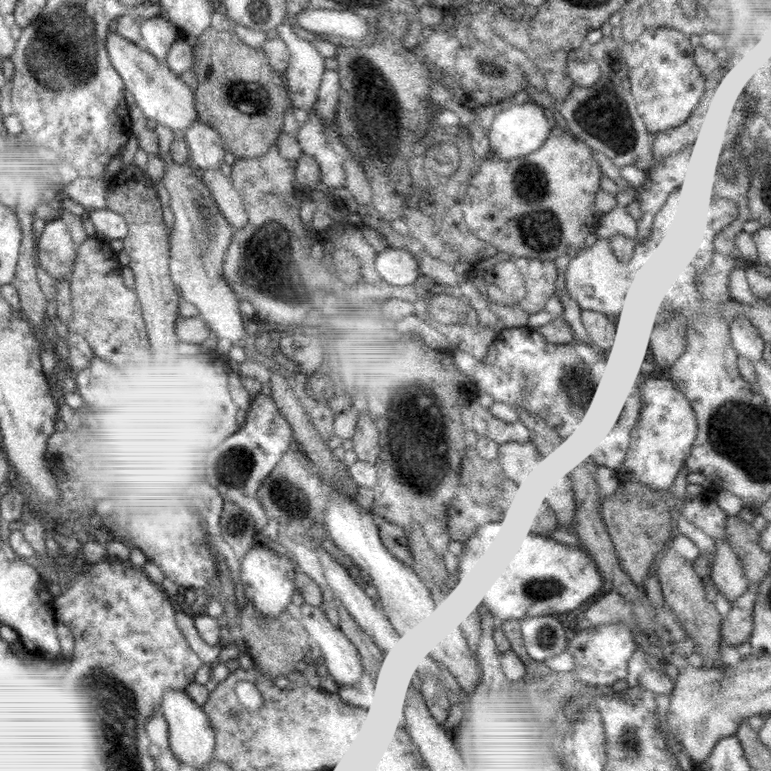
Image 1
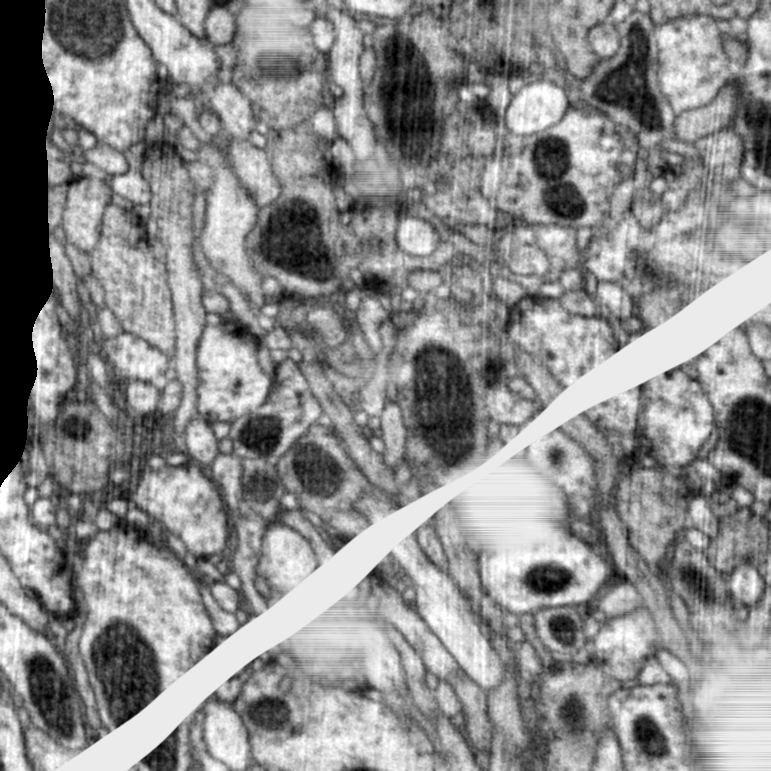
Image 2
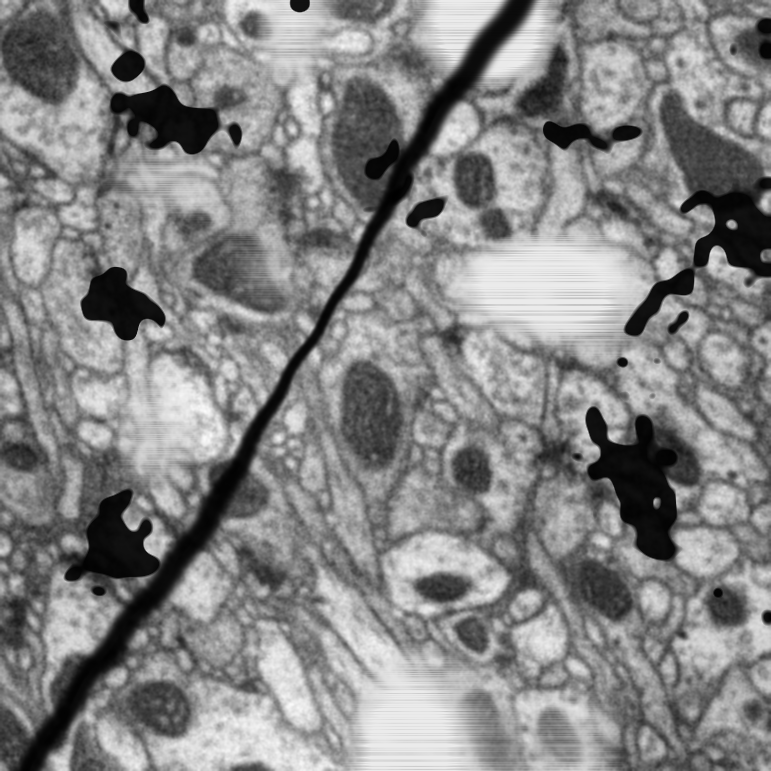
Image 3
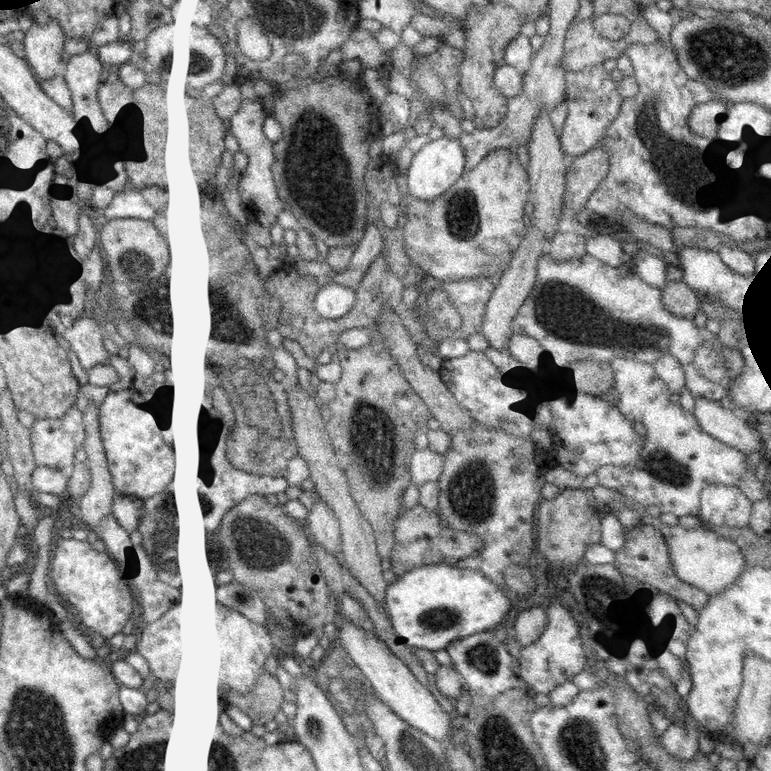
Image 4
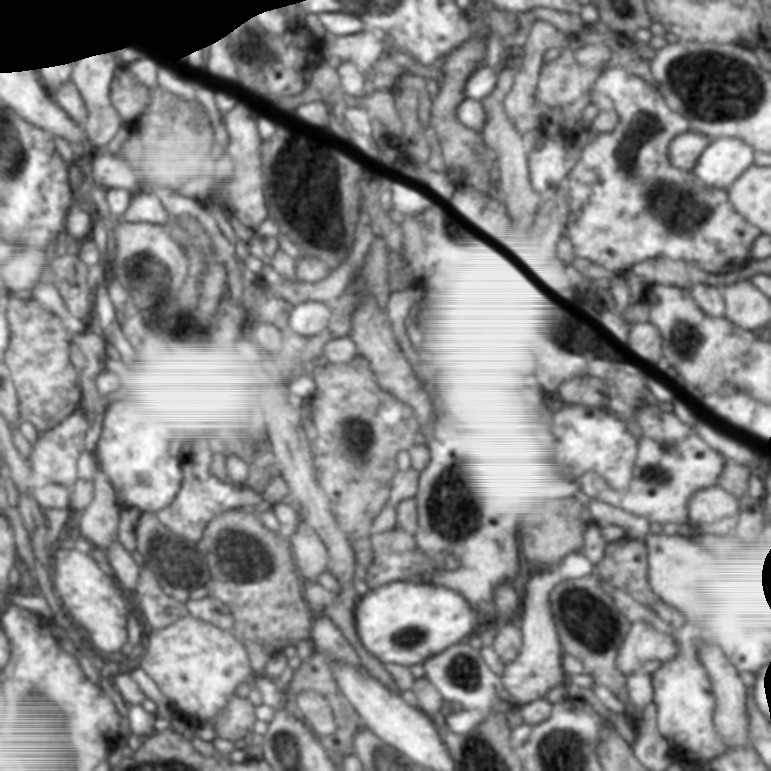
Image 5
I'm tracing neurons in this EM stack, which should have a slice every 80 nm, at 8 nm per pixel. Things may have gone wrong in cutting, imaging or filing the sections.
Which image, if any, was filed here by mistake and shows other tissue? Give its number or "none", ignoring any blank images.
none

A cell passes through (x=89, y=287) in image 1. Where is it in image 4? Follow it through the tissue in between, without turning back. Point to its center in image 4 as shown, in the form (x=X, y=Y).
(x=39, y=380)

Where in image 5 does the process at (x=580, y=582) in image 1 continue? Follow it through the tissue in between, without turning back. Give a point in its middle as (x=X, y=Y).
(x=405, y=623)

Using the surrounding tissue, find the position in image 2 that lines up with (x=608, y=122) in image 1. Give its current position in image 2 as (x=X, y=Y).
(x=632, y=100)

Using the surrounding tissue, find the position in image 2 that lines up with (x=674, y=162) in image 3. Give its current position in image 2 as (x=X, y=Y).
(x=743, y=135)

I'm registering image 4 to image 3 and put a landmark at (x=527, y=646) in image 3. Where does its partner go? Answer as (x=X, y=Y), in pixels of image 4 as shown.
(x=539, y=665)

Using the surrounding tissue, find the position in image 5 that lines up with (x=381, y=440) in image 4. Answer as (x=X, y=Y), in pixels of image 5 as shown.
(x=363, y=454)

